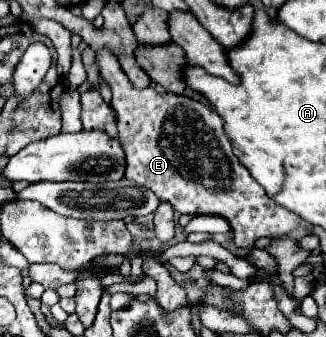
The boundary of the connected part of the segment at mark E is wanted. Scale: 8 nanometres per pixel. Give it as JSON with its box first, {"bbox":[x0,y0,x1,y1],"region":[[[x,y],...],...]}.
{"bbox":[97,51,301,247],"region":[[[99,51],[97,63],[101,69],[101,77],[113,91],[111,107],[117,115],[119,141],[123,143],[123,151],[127,157],[127,179],[151,189],[159,199],[171,203],[177,213],[225,217],[235,233],[237,247],[251,247],[259,237],[283,237],[299,227],[301,217],[271,201],[263,187],[251,177],[247,167],[243,167],[233,155],[229,137],[223,131],[223,119],[215,113],[215,109],[185,95],[175,95],[169,91],[157,93],[153,87],[135,89],[127,75],[121,71],[115,55],[111,55],[109,51]]]}

